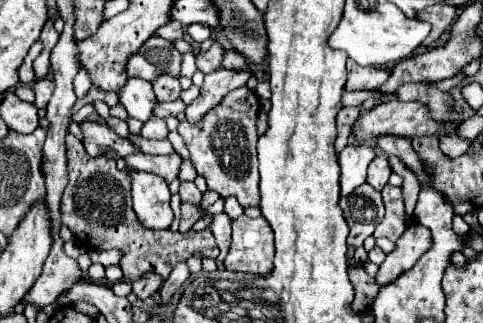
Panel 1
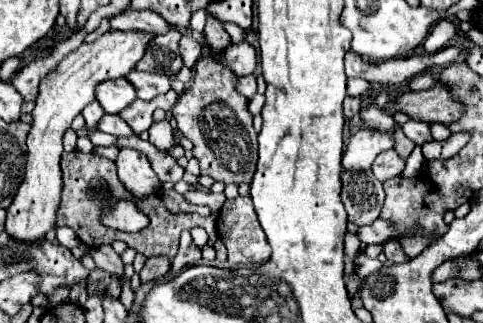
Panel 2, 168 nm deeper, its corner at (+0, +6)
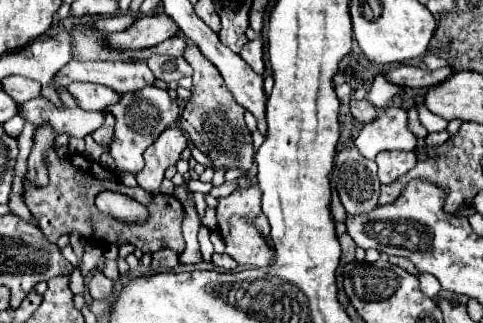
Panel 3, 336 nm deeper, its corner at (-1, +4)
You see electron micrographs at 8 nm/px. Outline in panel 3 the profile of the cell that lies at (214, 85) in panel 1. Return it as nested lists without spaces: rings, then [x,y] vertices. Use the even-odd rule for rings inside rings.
[[[253,39],[249,41],[243,51],[241,51],[241,57],[245,59],[245,63],[251,65],[251,69],[259,75],[263,75],[265,71],[265,61],[263,61],[263,39]]]

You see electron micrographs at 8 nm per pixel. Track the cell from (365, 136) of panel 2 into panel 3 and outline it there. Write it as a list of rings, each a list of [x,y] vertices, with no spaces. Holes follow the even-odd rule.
[[[387,107],[379,111],[377,119],[361,129],[355,145],[367,159],[375,159],[381,151],[413,151],[417,137],[407,125],[407,109]]]

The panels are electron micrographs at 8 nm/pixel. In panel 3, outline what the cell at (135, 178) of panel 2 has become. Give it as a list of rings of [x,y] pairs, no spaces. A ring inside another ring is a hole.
[[[149,85],[149,87],[143,87],[141,91],[133,91],[133,95],[121,93],[121,99],[117,101],[117,105],[109,107],[109,111],[103,111],[103,115],[107,115],[107,113],[115,115],[115,131],[113,131],[113,141],[109,143],[109,155],[113,157],[117,169],[139,173],[145,165],[143,163],[145,149],[167,127],[177,123],[177,119],[181,115],[181,109],[165,89]]]

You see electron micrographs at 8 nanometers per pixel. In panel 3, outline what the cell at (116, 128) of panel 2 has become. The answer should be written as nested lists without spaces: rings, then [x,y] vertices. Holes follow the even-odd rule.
[[[45,97],[31,99],[17,107],[17,113],[29,121],[33,127],[49,125],[55,133],[65,133],[69,137],[83,139],[91,131],[103,125],[105,117],[101,113],[89,113],[79,107],[57,107]]]

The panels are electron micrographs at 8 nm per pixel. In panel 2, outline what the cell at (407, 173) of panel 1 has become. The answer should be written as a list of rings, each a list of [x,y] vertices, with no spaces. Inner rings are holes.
[[[398,127],[396,129],[396,133],[394,133],[394,141],[396,141],[396,145],[394,145],[394,151],[402,157],[402,159],[408,159],[410,157],[410,153],[412,153],[412,149],[414,149],[414,143],[402,133],[402,129]]]

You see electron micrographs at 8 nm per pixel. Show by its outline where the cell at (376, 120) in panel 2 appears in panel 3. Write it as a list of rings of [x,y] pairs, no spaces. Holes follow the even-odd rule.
[[[351,97],[349,109],[351,109],[351,115],[353,115],[359,123],[371,123],[371,121],[377,117],[375,107],[373,107],[367,99],[359,101],[359,99],[353,99],[353,97]]]

